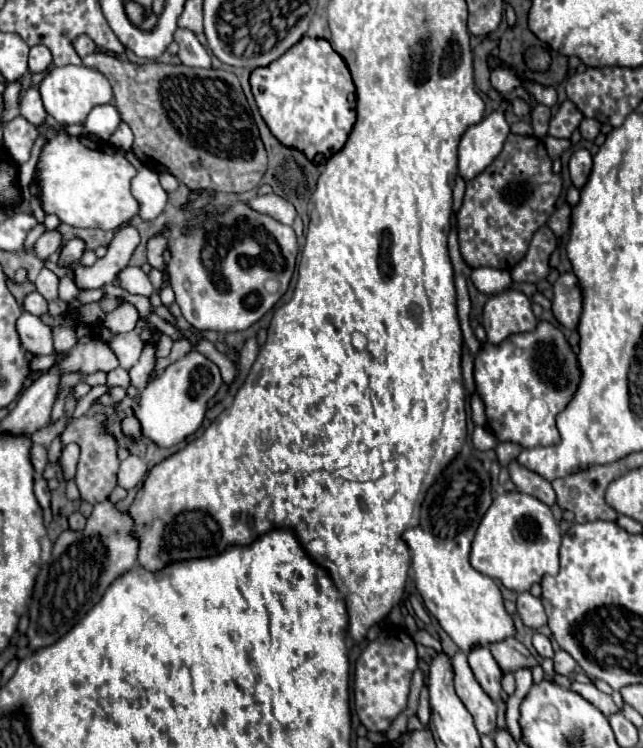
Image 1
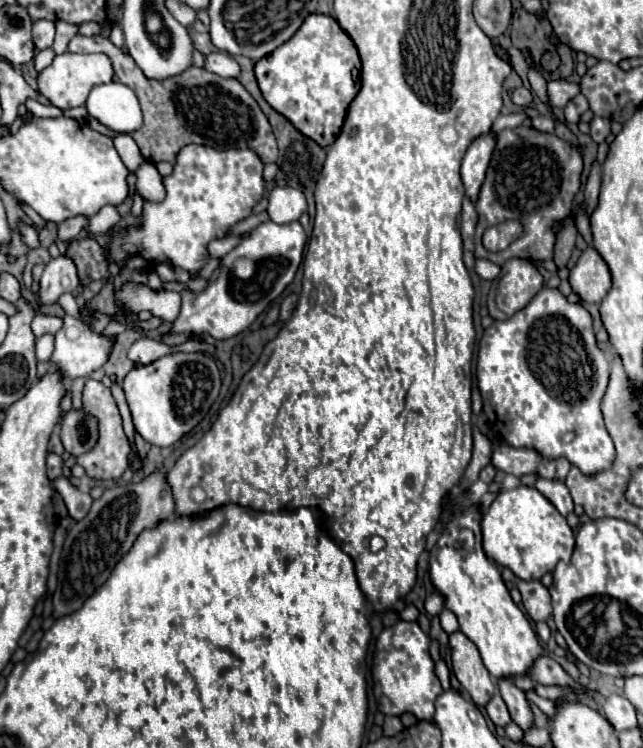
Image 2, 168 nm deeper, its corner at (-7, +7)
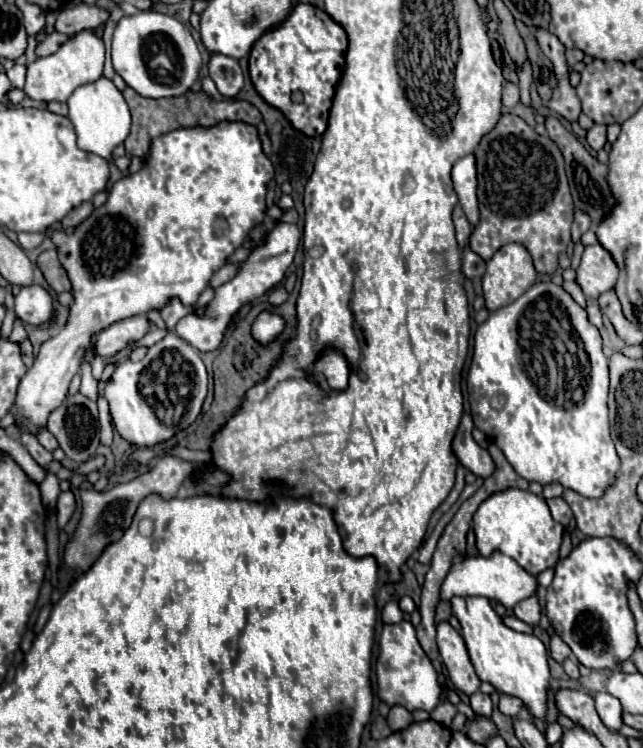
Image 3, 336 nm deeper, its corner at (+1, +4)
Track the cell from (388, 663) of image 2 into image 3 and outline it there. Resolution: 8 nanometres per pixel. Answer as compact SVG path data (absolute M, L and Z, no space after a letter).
M402 620L398 624L386 624L380 638L380 656L376 662L376 676L378 676L378 694L388 704L400 704L406 710L428 710L432 712L440 702L440 686L438 674L432 668L432 662L420 650L420 642L416 638L416 630L410 622Z

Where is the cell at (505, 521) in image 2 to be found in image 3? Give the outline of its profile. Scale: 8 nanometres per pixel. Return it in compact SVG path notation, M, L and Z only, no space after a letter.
M520 488L502 490L500 494L486 498L474 514L472 530L480 554L492 554L492 550L500 550L502 554L520 562L520 566L524 566L524 570L530 574L540 574L558 562L558 548L564 534L564 528L552 518L546 500L530 490Z

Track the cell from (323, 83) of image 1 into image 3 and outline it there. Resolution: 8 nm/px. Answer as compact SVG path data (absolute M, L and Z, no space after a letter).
M298 2L284 22L270 28L252 46L250 78L258 94L278 108L296 130L306 136L320 136L326 130L334 88L344 70L346 46L346 32L330 14Z

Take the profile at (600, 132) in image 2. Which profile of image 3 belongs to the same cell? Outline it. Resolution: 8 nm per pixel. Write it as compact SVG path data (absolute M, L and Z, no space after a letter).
M594 124L594 126L588 130L586 140L588 140L588 144L590 144L594 150L604 148L604 144L606 144L606 126L604 126L604 124Z

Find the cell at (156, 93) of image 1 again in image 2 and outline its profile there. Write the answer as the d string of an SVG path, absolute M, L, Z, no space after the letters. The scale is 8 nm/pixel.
M76 35L70 41L68 51L108 55L108 59L112 61L116 79L128 85L136 93L144 113L144 123L138 135L132 133L132 139L138 143L146 161L150 163L166 161L174 165L178 153L186 145L206 145L218 151L226 151L232 147L252 149L262 163L276 163L278 147L276 147L276 137L270 129L270 123L266 115L260 111L254 97L244 89L244 85L238 79L234 77L226 79L206 69L200 69L196 65L190 65L186 71L162 81L148 79L140 71L140 67L134 63L126 47L120 49L110 39L104 39L100 35L96 37Z

